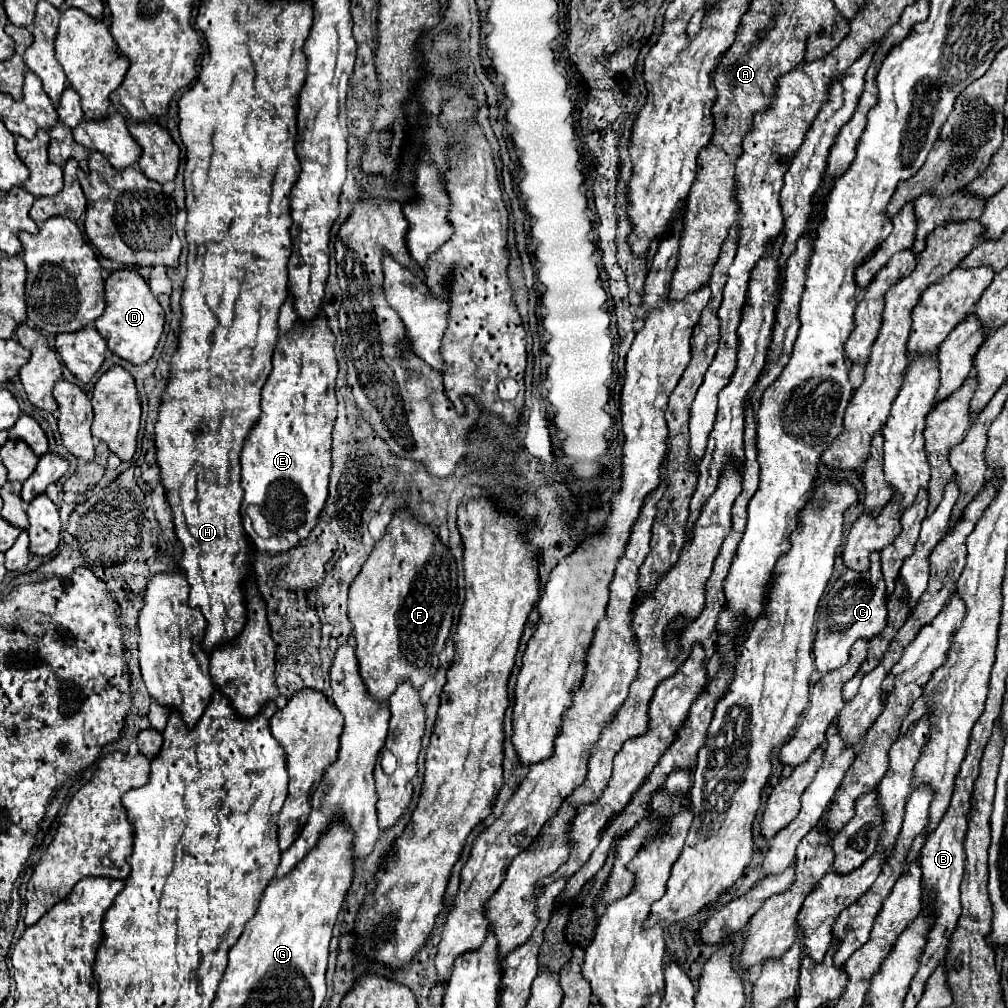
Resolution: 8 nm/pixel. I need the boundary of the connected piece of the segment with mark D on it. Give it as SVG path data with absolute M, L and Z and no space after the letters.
M116 270L106 280L106 310L104 316L96 320L94 328L108 342L108 348L114 354L134 366L142 366L152 358L162 336L164 310L136 270Z

